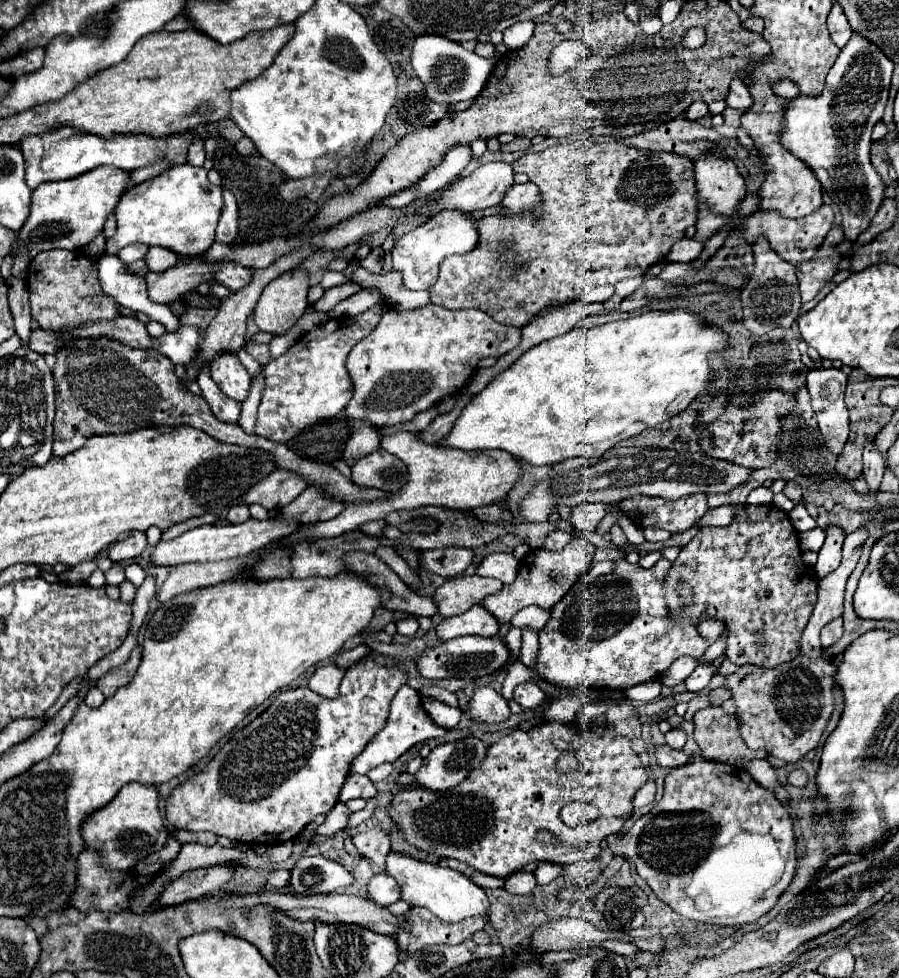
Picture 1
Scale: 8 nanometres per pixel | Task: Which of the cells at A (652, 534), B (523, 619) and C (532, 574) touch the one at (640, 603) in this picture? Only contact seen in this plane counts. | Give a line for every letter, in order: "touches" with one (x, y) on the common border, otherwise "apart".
A: apart
B: touches (547, 621)
C: touches (570, 588)

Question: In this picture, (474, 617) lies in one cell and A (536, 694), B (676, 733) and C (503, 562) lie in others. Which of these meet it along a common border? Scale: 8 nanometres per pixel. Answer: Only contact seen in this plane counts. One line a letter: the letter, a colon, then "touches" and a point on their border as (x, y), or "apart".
A: apart
B: apart
C: apart

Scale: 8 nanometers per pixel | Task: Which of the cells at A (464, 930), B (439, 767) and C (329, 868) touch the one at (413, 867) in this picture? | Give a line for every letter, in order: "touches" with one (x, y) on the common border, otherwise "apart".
A: touches (447, 921)
B: apart
C: apart

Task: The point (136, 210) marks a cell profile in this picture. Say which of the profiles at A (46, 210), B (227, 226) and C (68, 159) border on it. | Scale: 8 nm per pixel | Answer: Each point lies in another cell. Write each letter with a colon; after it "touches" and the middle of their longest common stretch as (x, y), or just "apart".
A: touches (120, 198)
B: touches (220, 215)
C: touches (178, 164)

